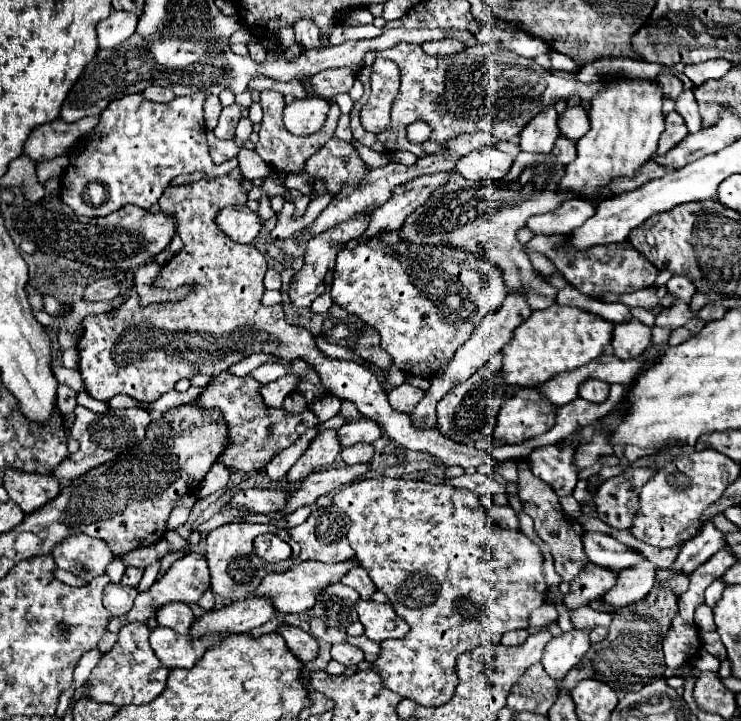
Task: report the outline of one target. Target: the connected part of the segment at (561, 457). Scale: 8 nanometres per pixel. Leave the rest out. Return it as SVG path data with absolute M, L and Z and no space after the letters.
M546 445L534 449L530 459L530 471L552 485L558 497L572 495L578 483L578 469L574 467L574 451L576 447L562 447L562 445Z

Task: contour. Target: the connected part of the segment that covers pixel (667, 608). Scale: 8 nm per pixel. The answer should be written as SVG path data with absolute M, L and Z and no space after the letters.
M654 587L644 599L622 607L612 615L610 631L604 641L594 643L580 663L560 681L560 689L570 693L582 679L598 679L610 685L618 697L630 691L640 691L656 679L666 677L666 663L662 655L662 641L670 629L672 619L678 615L678 595L666 587Z

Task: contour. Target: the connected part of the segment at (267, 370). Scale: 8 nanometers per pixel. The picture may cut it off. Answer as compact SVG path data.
M269 362L256 368L250 375L260 383L266 384L286 375L286 366L280 362Z

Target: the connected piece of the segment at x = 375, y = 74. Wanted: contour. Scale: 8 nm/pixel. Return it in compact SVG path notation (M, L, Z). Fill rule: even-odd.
M377 57L370 81L372 95L360 111L360 121L366 131L382 133L390 125L390 107L400 87L400 70L394 62Z

